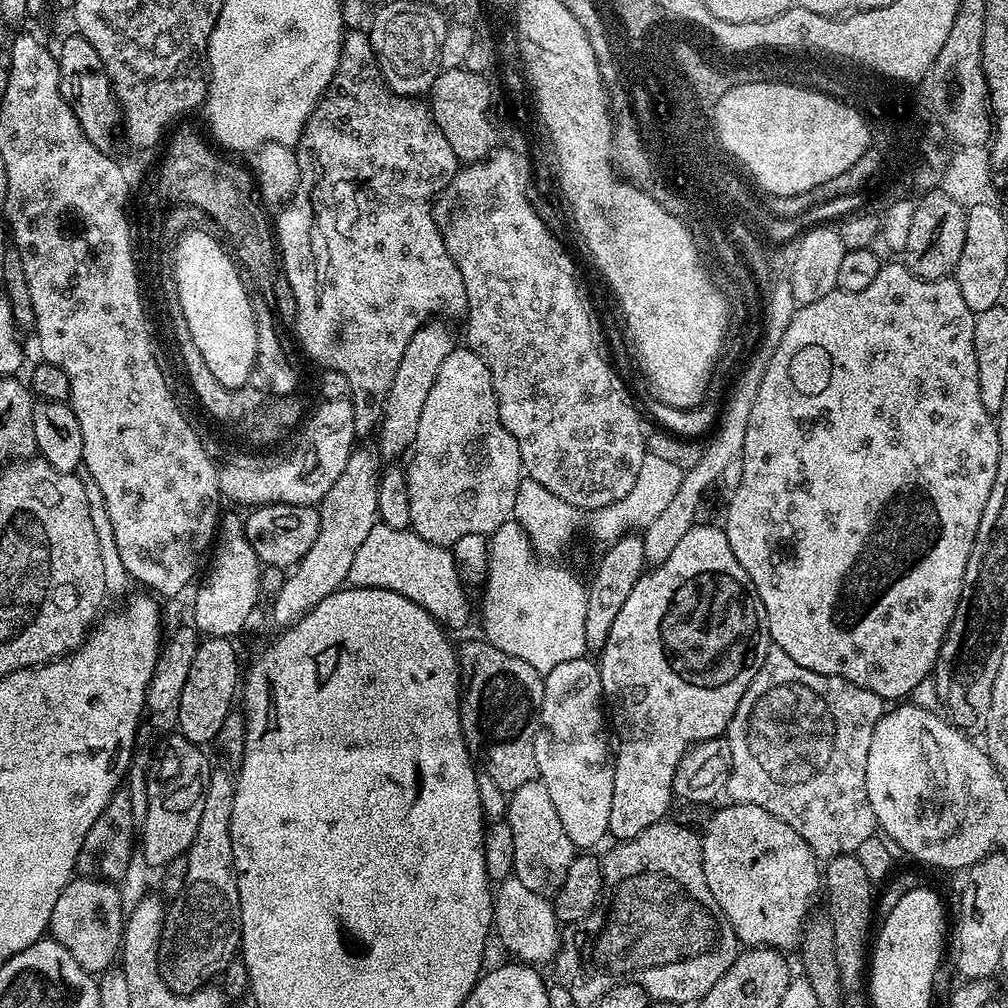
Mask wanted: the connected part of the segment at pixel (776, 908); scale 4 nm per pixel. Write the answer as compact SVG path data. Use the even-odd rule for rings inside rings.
M728 802L725 808L713 814L708 829L702 832L700 845L706 886L710 886L714 902L722 906L722 914L726 914L737 941L744 946L795 949L809 919L812 899L822 888L821 861L812 853L802 834L798 834L798 830L790 830L782 818L774 818L774 814L770 814L770 810L762 810L762 806Z

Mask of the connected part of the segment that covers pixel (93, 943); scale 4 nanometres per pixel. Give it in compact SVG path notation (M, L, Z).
M73 878L58 894L54 914L50 914L48 932L51 939L70 950L70 958L93 974L105 972L117 963L124 938L126 913L120 906L120 890L107 880Z

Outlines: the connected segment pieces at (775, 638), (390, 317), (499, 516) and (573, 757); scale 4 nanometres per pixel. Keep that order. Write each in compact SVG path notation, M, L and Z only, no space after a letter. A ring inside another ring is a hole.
M888 262L878 270L878 278L866 286L866 290L857 292L835 291L826 294L826 298L818 298L818 302L810 302L797 307L793 314L793 320L774 350L769 365L766 366L765 378L758 388L758 398L754 402L750 413L749 429L746 430L746 440L742 463L740 468L740 485L728 504L728 517L722 521L722 527L726 538L730 542L730 550L734 550L734 558L742 562L742 570L750 574L750 582L754 582L754 590L758 590L758 598L762 598L762 606L766 606L766 618L768 619L768 634L771 643L775 647L786 650L798 666L806 666L806 670L814 670L814 674L826 674L827 676L840 676L843 680L854 682L866 690L881 696L886 702L900 702L911 697L912 691L933 675L936 667L936 659L940 656L940 647L943 644L944 635L947 634L955 611L958 610L960 591L963 588L963 576L966 574L967 559L970 557L971 547L974 546L975 535L978 533L978 524L982 519L982 510L986 507L986 500L990 497L990 490L994 484L995 474L998 471L999 440L998 430L993 413L982 406L982 394L978 394L978 362L974 362L974 322L976 313L966 306L962 299L962 290L958 290L955 279L923 280L913 276L909 268L903 263Z
M349 31L345 35L344 45L340 47L340 65L334 74L332 85L312 111L312 115L304 124L304 129L308 132L308 144L312 144L312 152L316 152L316 160L324 164L324 180L372 180L372 196L368 196L368 184L364 184L364 192L316 192L316 220L320 220L320 224L316 224L316 240L320 240L324 256L328 256L328 260L324 260L324 264L328 264L328 268L324 268L324 304L320 304L320 308L294 308L296 332L300 335L300 344L304 347L305 354L310 359L317 360L322 366L321 369L341 372L348 379L354 418L357 425L364 429L371 424L373 427L378 416L377 405L387 396L388 387L394 378L394 370L398 370L402 354L406 354L406 346L410 346L410 338L414 338L417 330L429 323L435 317L432 316L435 312L441 312L444 316L463 317L468 311L466 286L462 282L462 274L454 258L450 258L446 242L432 217L433 203L444 187L456 176L458 161L453 147L446 140L446 135L442 134L442 130L432 120L429 105L410 96L397 96L385 86L380 78L380 67L376 64L376 51L372 49L372 43L363 31Z
M453 348L446 362L438 366L438 378L434 378L426 406L422 406L422 419L418 422L418 434L411 456L412 461L406 464L410 528L426 542L454 546L467 536L487 537L496 532L498 526L513 519L514 502L522 479L518 442L514 442L510 430L502 426L492 375L484 359L471 348Z
M584 656L574 658L570 662L562 662L562 666L554 666L554 670L544 676L542 706L534 742L536 767L539 779L544 781L546 790L550 790L550 798L554 802L554 810L558 810L558 819L562 821L562 830L566 830L566 838L570 838L570 842L580 850L595 849L592 847L603 836L609 835L610 802L614 798L614 752L610 744L608 748L610 728L606 723L604 703L600 669Z

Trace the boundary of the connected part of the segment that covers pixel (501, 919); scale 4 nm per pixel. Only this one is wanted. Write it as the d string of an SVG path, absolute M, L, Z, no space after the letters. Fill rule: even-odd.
M516 875L499 881L492 901L492 923L495 935L503 945L505 953L517 961L541 966L555 961L560 951L562 925L552 909L552 900L542 894L534 894L523 882L518 882ZM498 934L498 935L497 935Z

